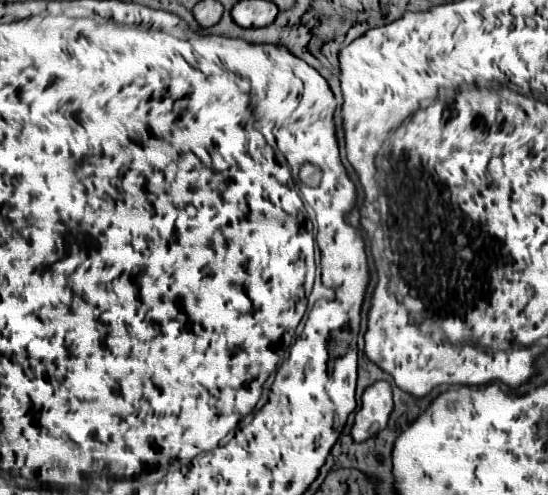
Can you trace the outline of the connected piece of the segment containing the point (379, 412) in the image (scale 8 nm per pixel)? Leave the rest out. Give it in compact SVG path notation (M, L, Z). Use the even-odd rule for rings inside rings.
M377 381L363 393L363 405L355 415L355 425L351 429L353 439L365 441L375 437L387 427L389 415L393 411L393 391L387 381Z

